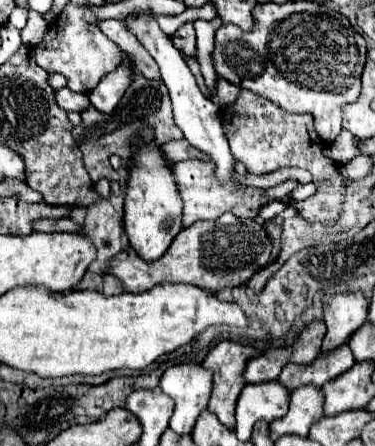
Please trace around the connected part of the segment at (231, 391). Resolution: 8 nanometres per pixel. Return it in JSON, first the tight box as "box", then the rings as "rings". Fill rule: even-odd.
{"box":[202,341,258,429],"rings":[[[220,341],[214,345],[202,365],[206,369],[214,371],[214,389],[208,403],[208,409],[216,413],[216,417],[228,427],[234,429],[234,407],[236,399],[246,385],[242,379],[242,371],[246,369],[246,363],[250,357],[256,357],[258,349],[246,347],[234,341]]]}

